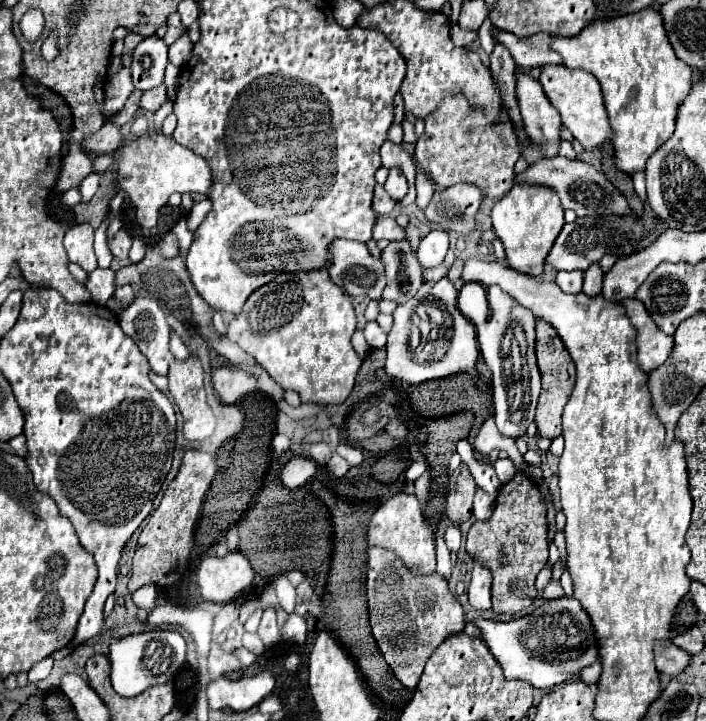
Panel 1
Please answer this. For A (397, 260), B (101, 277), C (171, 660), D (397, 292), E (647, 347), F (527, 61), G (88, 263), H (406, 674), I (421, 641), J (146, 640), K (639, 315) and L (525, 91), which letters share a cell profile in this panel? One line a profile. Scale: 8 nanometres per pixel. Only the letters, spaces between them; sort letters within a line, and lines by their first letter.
A D
B
C J
E K
F
G
H I
L

